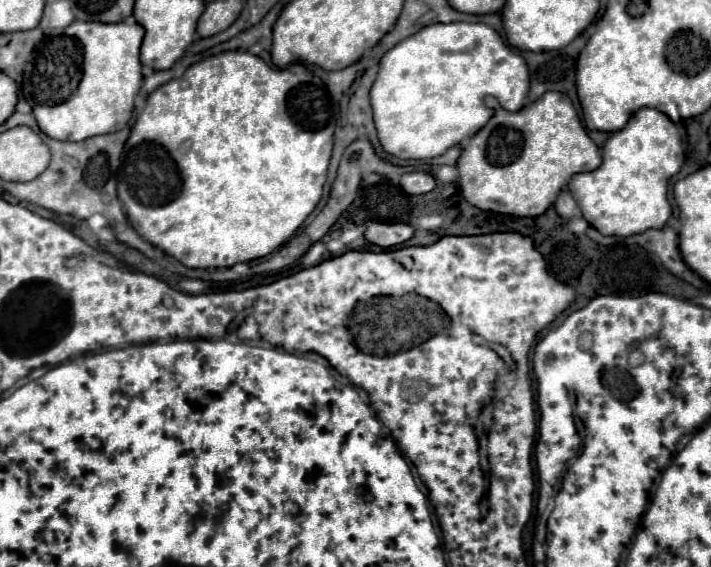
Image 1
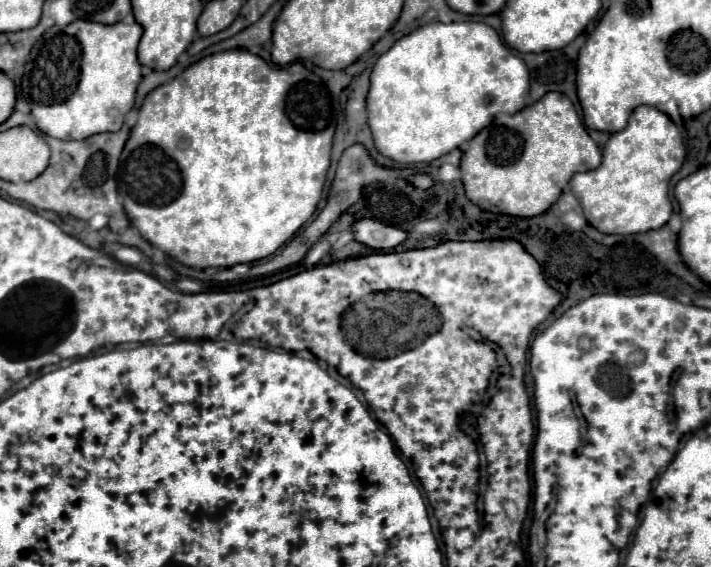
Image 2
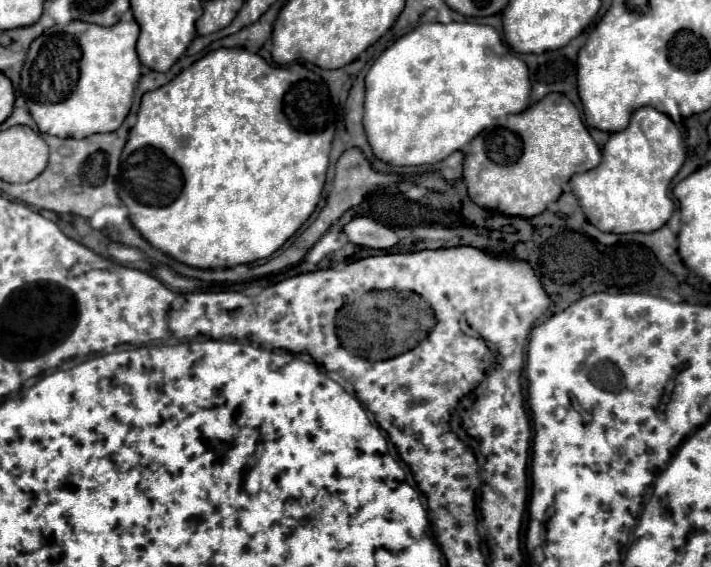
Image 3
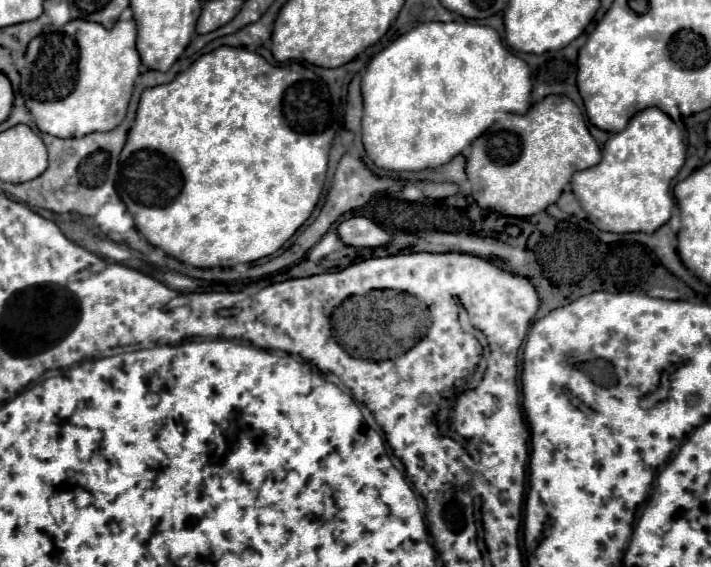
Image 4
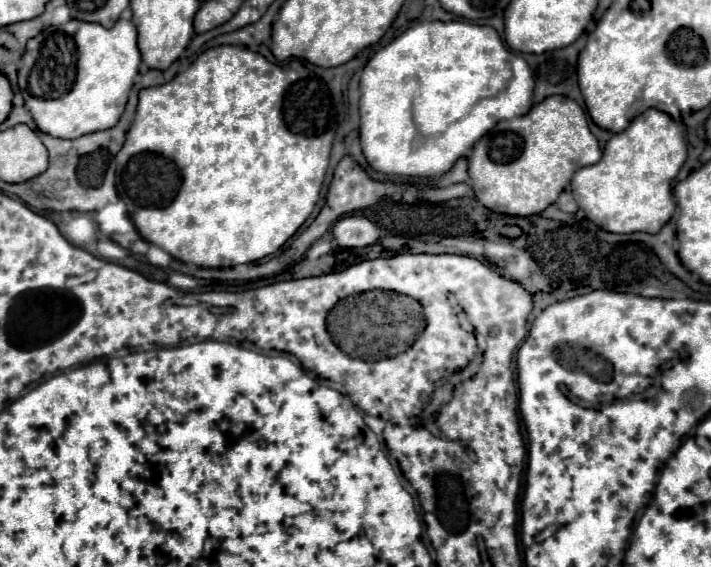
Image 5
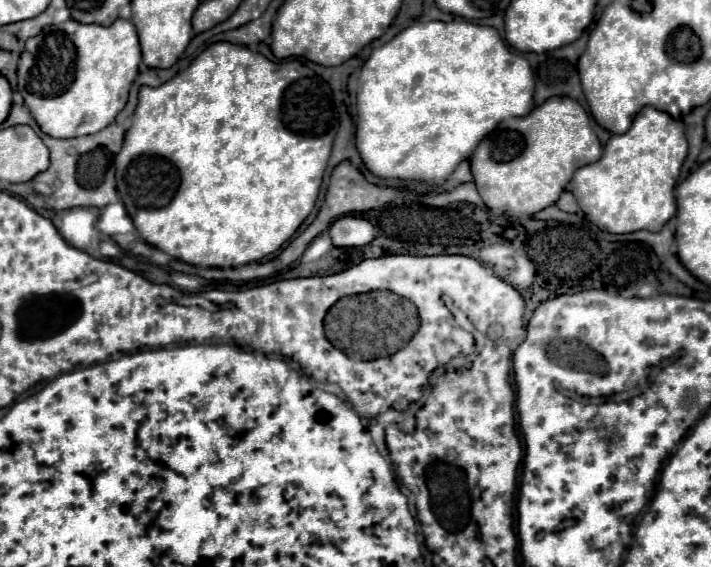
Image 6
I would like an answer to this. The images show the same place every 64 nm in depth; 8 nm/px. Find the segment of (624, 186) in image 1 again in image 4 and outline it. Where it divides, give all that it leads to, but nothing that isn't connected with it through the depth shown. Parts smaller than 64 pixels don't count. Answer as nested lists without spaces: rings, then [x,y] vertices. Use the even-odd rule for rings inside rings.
[[[646,108],[638,112],[622,132],[616,132],[604,144],[602,162],[580,170],[572,176],[572,192],[580,202],[582,210],[588,214],[588,220],[606,232],[656,232],[672,216],[674,198],[670,196],[670,182],[678,174],[686,160],[686,144],[681,127],[662,110]]]

